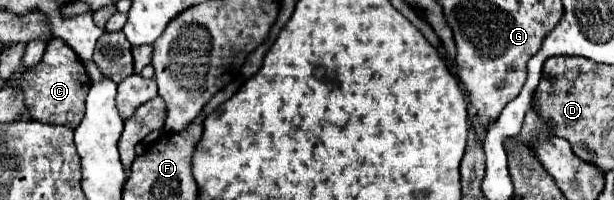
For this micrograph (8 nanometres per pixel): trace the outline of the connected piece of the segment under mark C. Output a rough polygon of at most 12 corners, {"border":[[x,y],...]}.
{"border":[[58,37],[18,79],[32,119],[76,129],[92,81]]}

